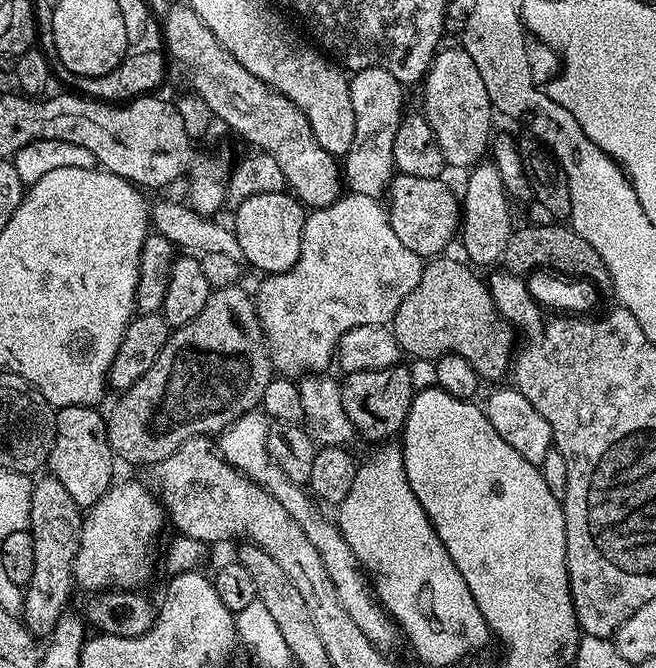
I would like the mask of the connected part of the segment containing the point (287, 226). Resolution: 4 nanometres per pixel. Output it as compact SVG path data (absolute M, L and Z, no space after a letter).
M287 191L254 194L254 198L246 198L246 202L234 209L234 231L247 263L253 264L260 274L290 270L290 266L298 262L298 254L302 250L305 215L305 205Z

